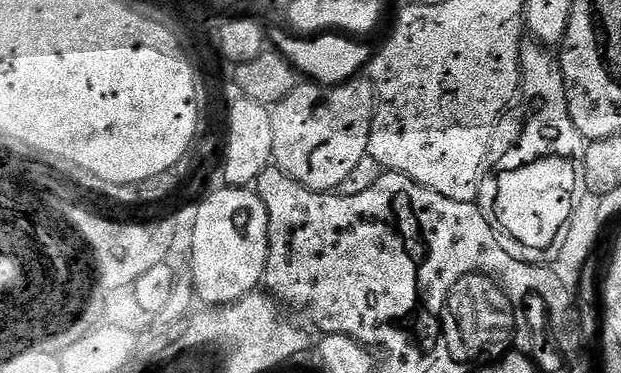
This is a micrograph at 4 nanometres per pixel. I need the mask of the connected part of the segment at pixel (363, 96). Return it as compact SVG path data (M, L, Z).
M353 78L343 84L331 86L321 86L316 82L301 83L286 99L278 101L271 109L274 126L272 159L275 167L312 192L332 192L339 189L350 170L354 170L354 166L358 166L358 162L362 162L362 158L368 155L370 130L376 113L376 88L371 79L360 79Z

